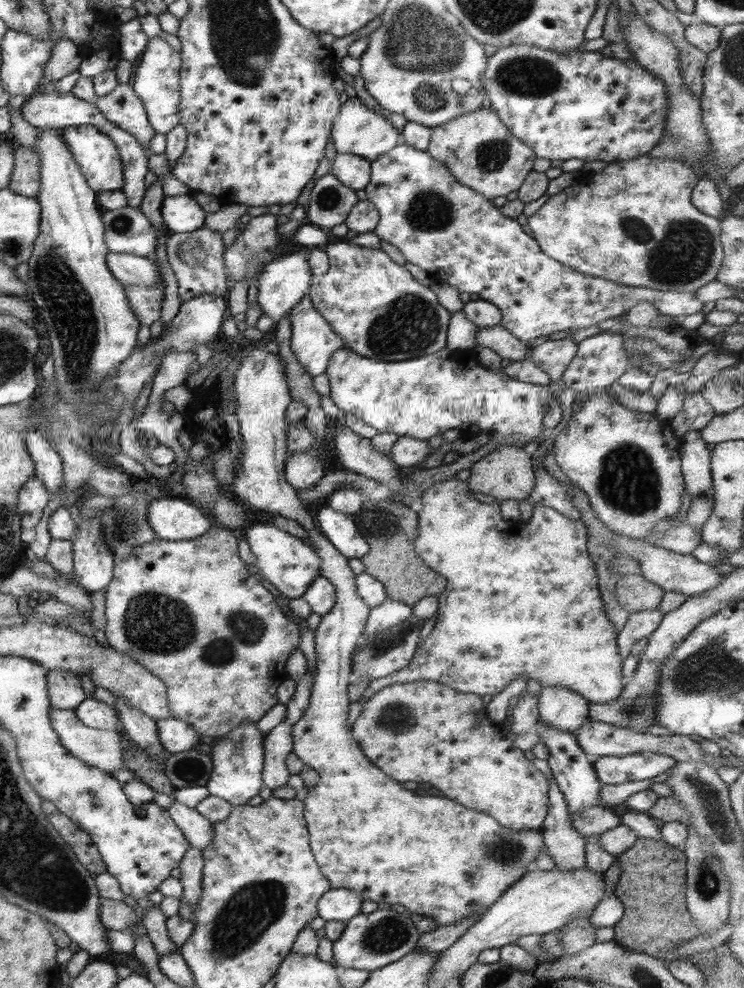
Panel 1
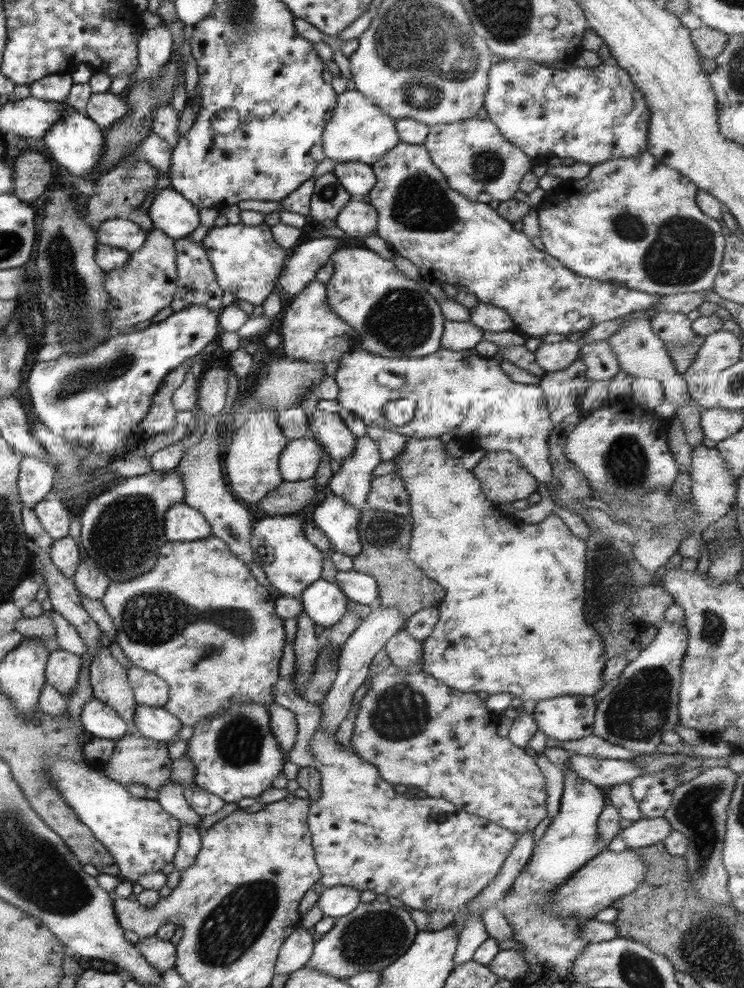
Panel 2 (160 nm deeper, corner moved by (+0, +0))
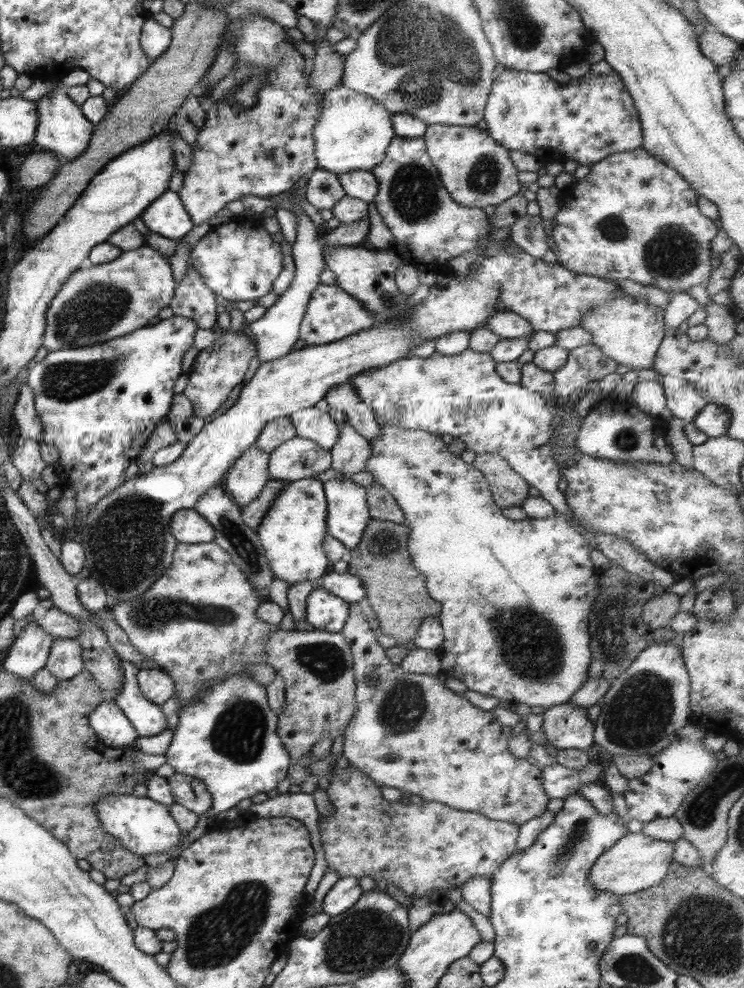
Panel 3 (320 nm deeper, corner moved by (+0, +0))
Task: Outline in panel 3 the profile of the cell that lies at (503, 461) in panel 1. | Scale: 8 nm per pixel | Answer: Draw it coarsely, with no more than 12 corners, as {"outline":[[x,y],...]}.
{"outline":[[496,452],[476,454],[500,509],[520,506],[528,484]]}

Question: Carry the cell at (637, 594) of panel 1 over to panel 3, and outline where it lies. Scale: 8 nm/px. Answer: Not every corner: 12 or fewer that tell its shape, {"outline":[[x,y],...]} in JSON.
{"outline":[[659,591],[642,606],[649,630],[667,628],[681,596]]}

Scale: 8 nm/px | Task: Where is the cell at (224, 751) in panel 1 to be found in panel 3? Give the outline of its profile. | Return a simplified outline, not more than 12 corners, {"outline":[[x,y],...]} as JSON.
{"outline":[[199,689],[164,754],[214,818],[287,777],[266,690]]}

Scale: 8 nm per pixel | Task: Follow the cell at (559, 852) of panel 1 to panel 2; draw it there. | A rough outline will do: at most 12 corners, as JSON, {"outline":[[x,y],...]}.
{"outline":[[543,752],[534,756],[546,785],[546,815],[559,812],[563,767]]}

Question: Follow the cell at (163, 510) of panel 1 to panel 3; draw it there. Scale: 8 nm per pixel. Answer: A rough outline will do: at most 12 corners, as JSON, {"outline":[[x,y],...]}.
{"outline":[[194,509],[178,510],[170,534],[181,544],[214,539],[210,524]]}

